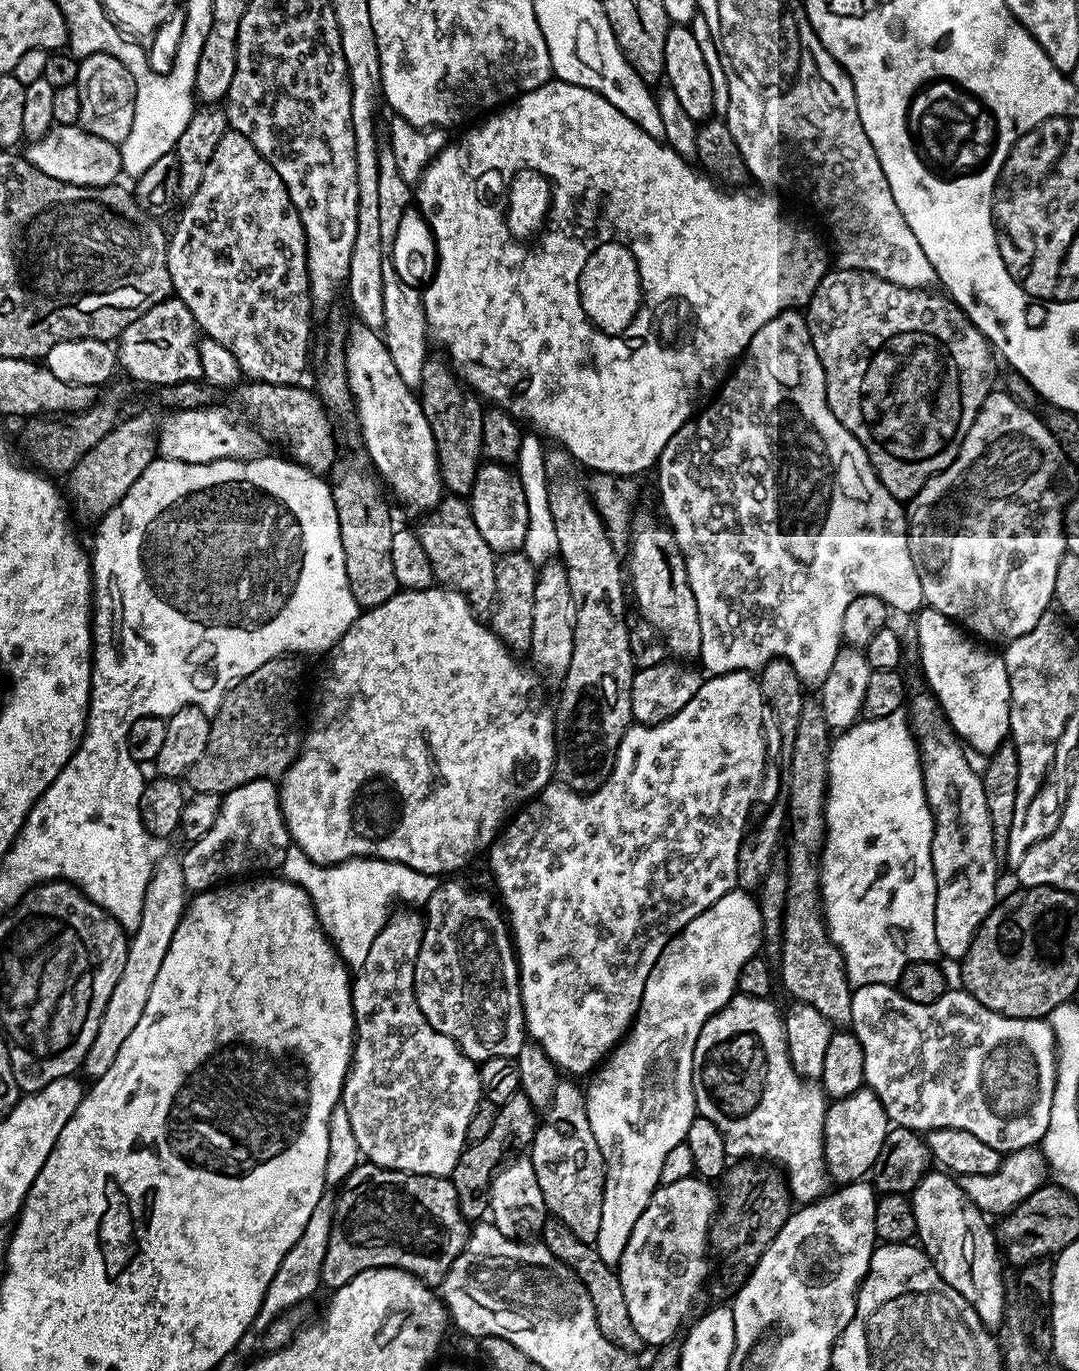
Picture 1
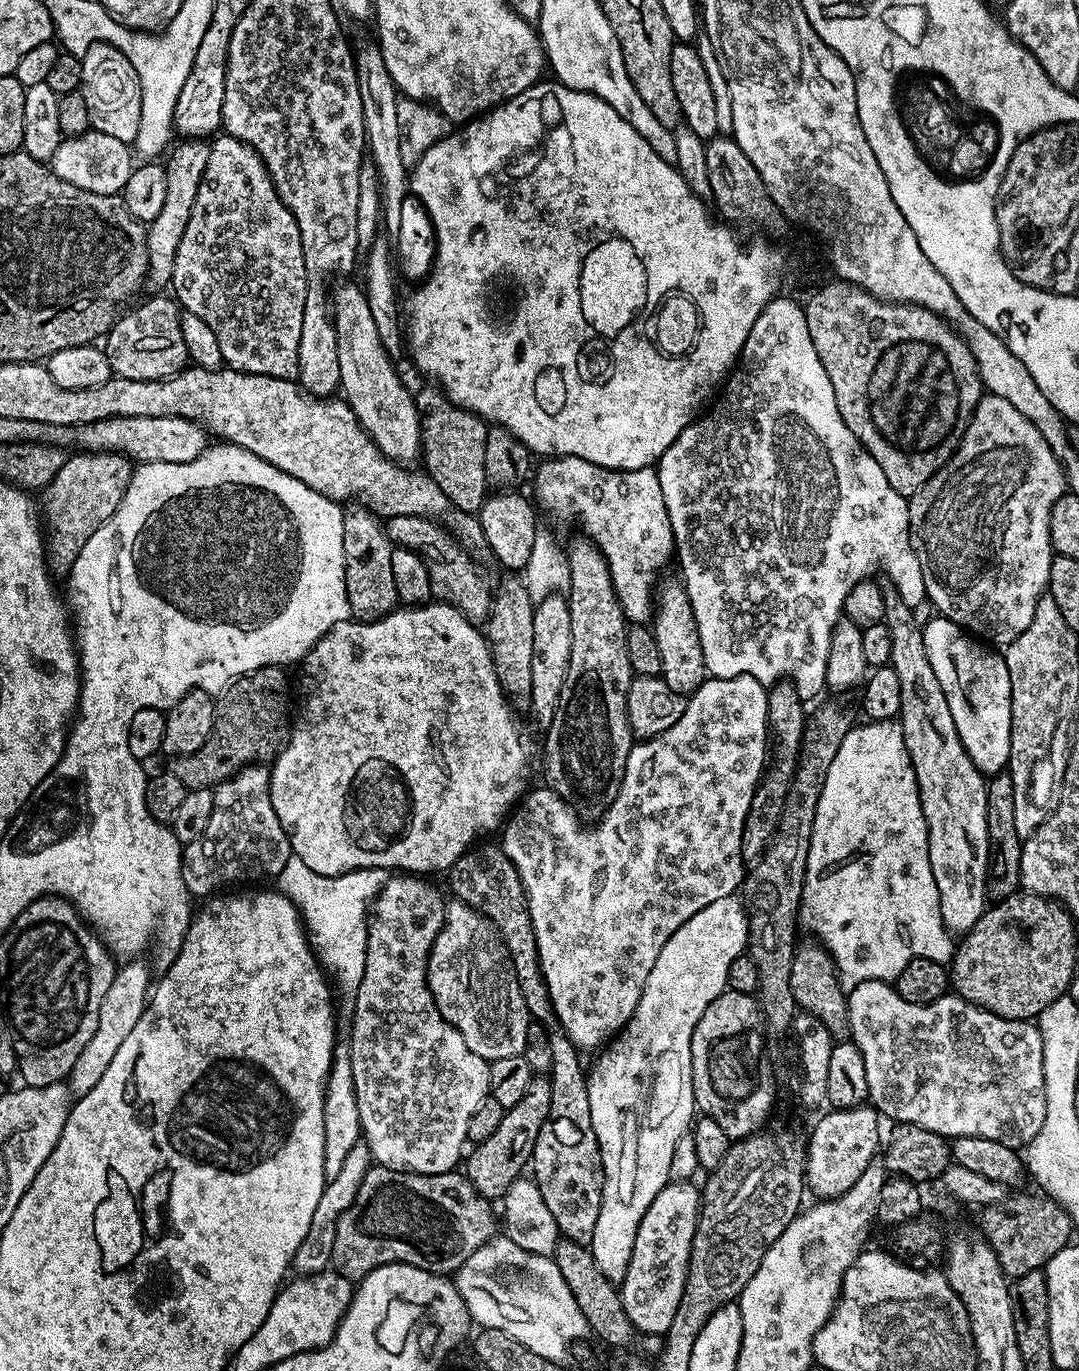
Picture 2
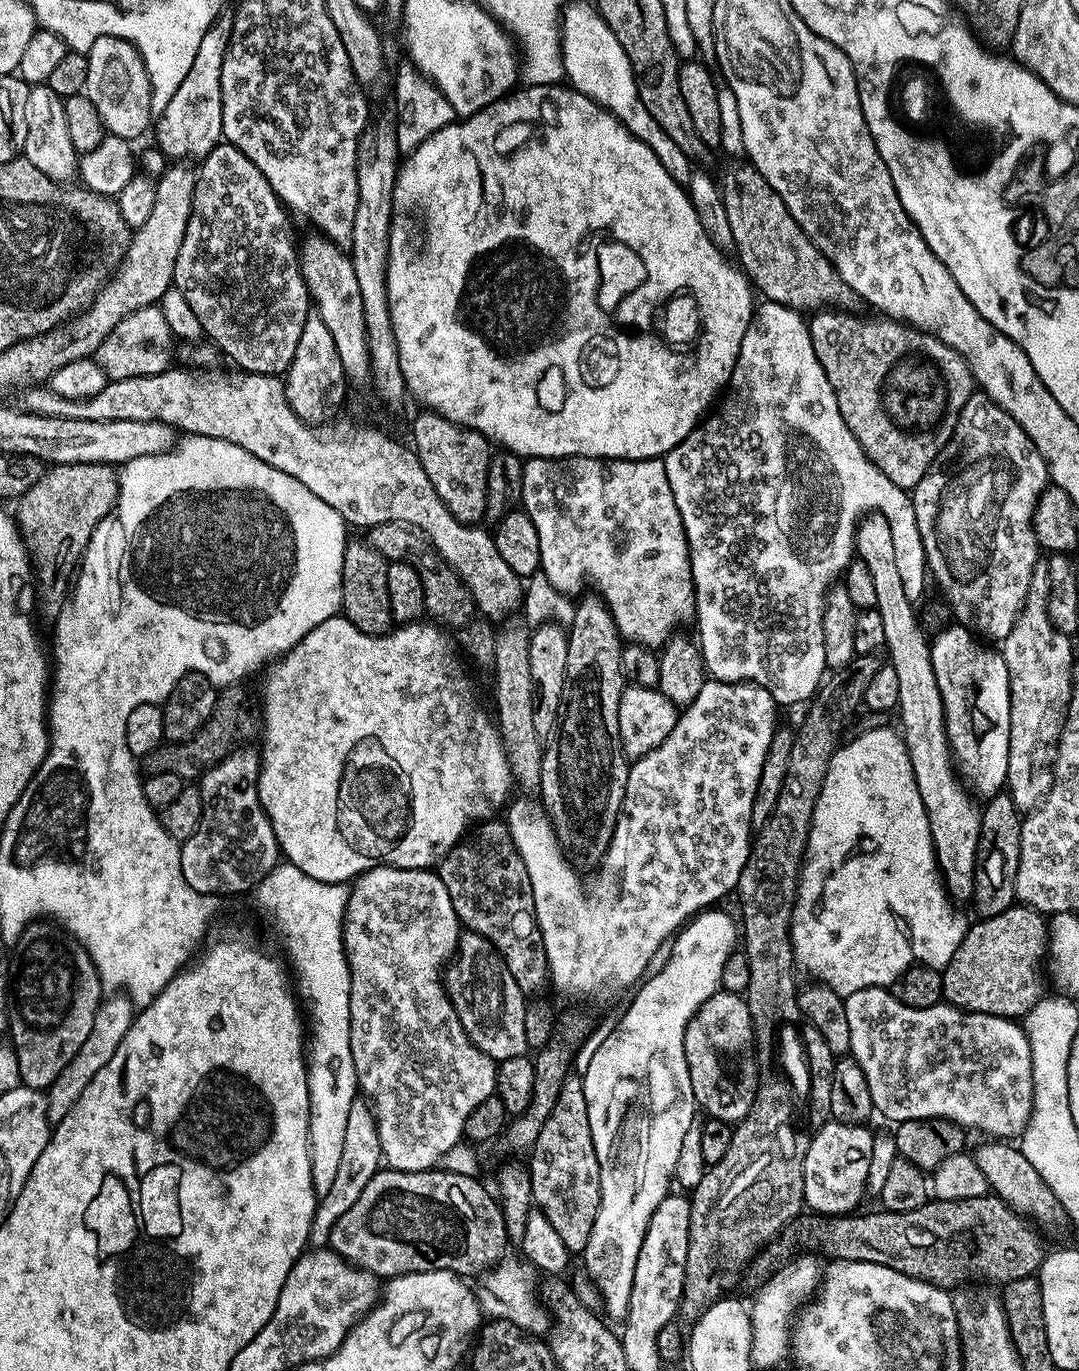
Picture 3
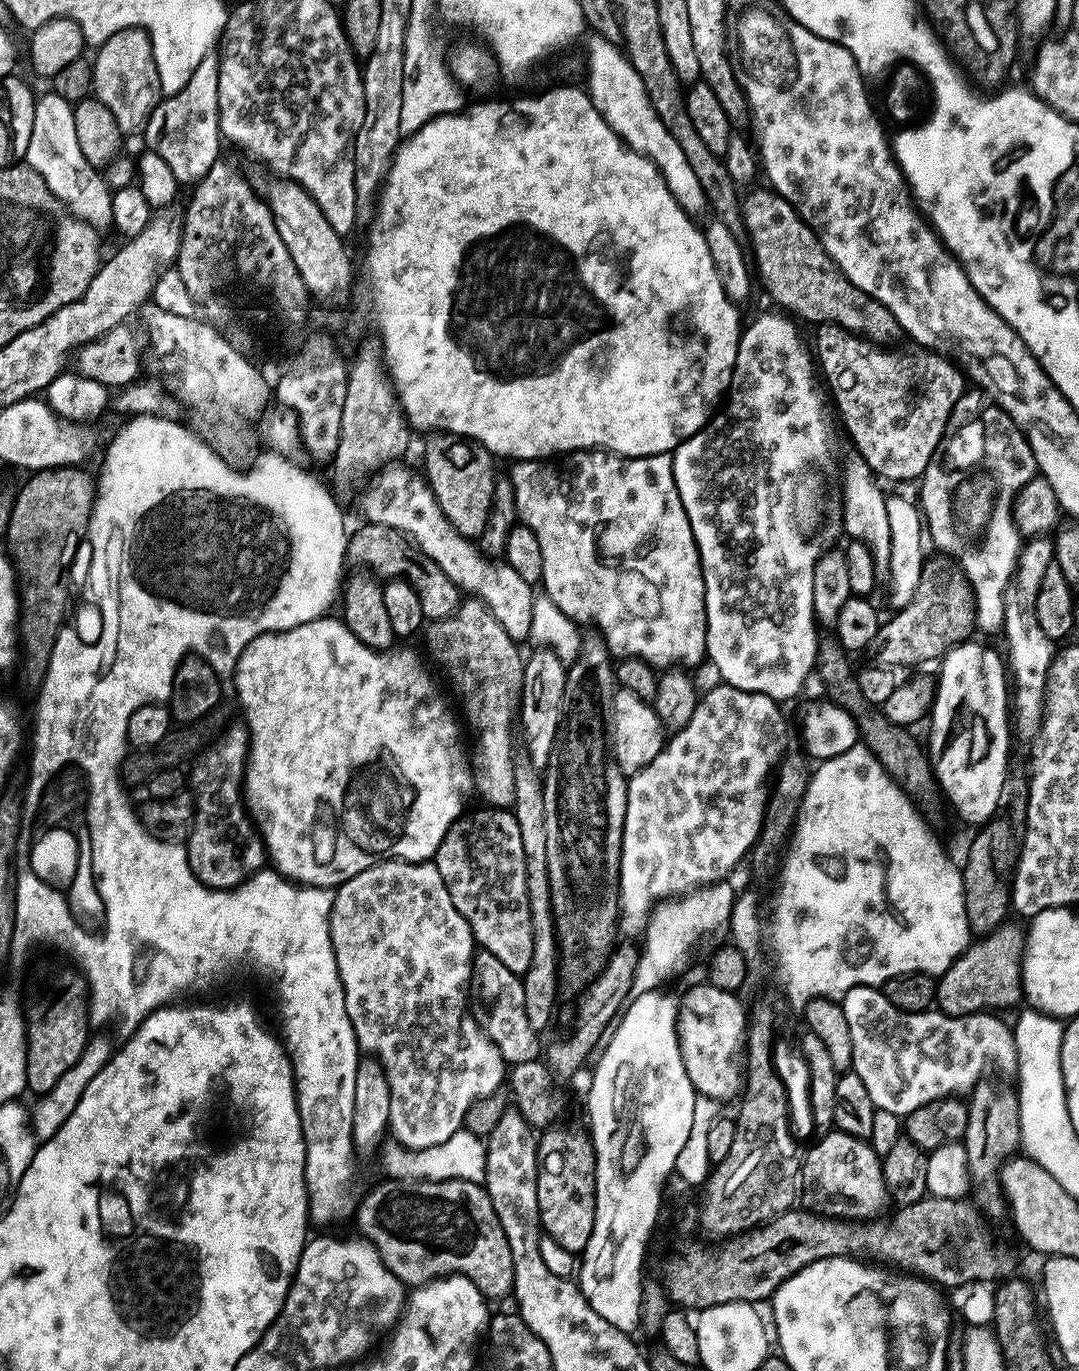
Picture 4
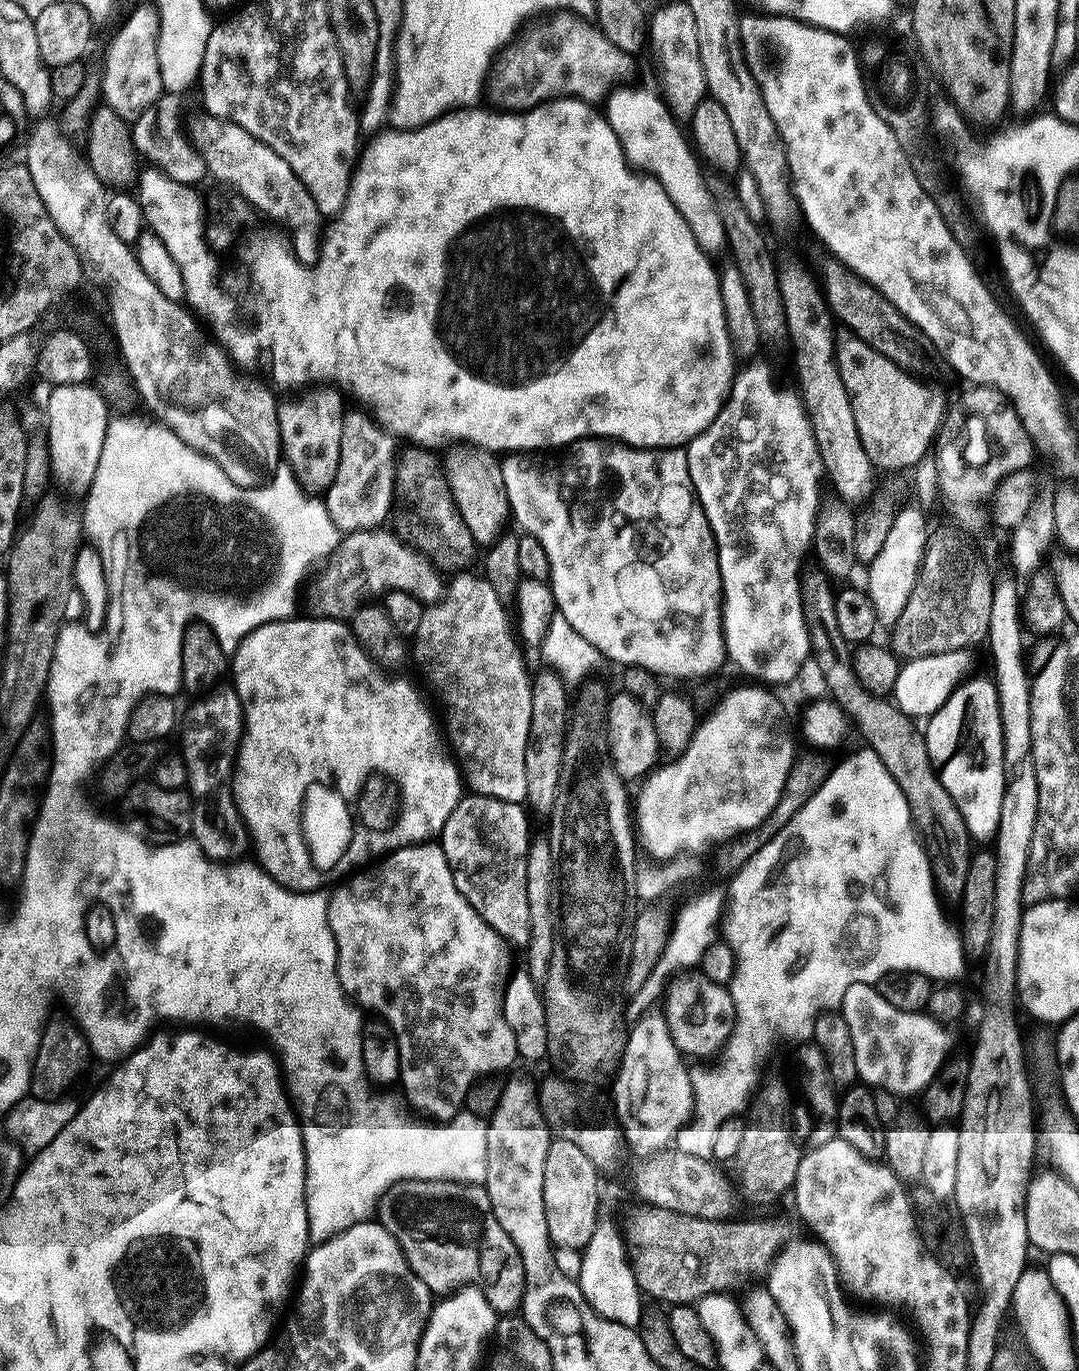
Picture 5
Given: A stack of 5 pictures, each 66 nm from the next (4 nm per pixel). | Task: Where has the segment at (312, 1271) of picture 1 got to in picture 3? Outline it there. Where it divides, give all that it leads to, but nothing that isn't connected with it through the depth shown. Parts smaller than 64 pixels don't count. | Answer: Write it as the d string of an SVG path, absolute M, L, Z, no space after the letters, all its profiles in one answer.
M357 1096L350 1106L341 1161L338 1162L334 1182L330 1182L330 1190L319 1197L316 1213L312 1219L308 1242L313 1249L320 1250L328 1244L330 1234L334 1230L334 1222L338 1222L338 1218L342 1218L342 1214L346 1214L346 1210L350 1210L350 1206L354 1206L354 1202L362 1198L366 1182L370 1182L370 1178L381 1169L382 1161L381 1139L378 1138L376 1116L372 1112L371 1103L365 1097Z

